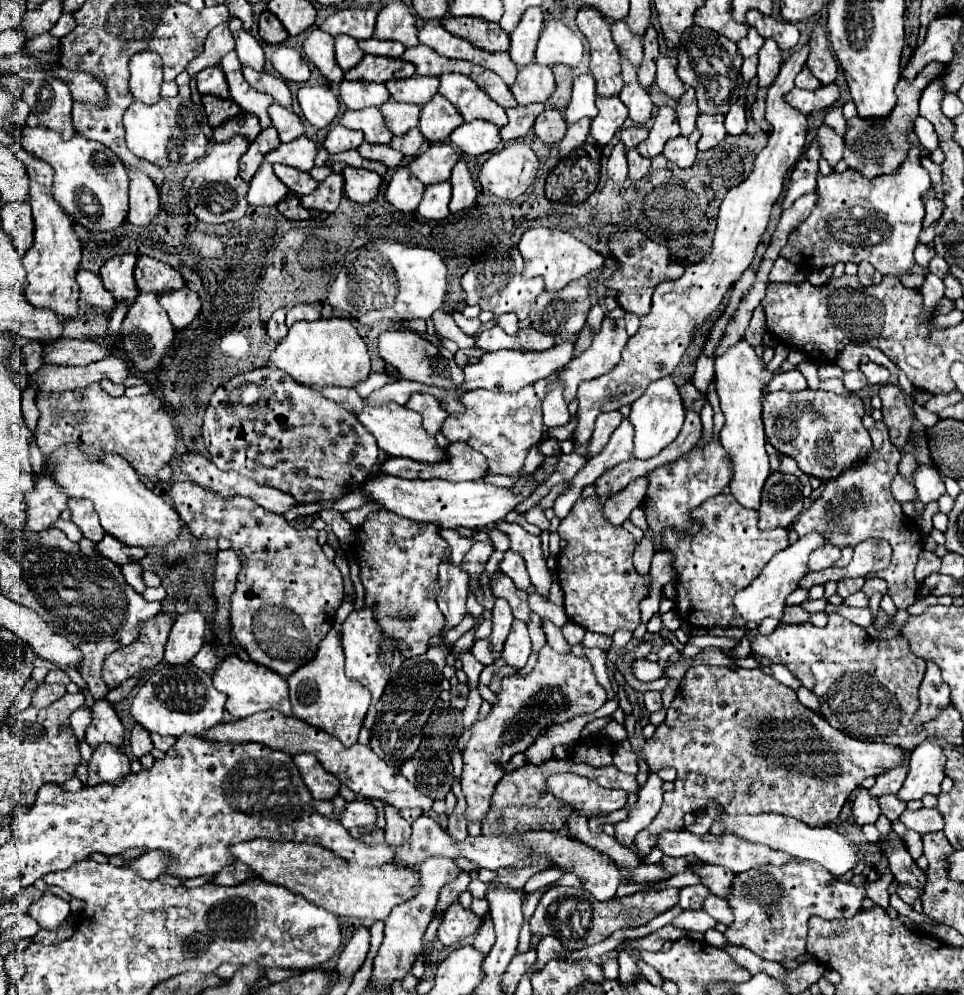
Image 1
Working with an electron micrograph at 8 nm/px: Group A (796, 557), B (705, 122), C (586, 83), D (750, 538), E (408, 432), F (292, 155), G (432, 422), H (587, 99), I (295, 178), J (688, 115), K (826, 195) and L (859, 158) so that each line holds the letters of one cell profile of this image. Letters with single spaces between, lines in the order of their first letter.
A
B
C H
D
E
F
G
I
J
K
L

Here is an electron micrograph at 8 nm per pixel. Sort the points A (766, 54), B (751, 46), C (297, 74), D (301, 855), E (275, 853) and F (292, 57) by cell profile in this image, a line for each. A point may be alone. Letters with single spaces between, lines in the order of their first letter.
A
B
C F
D E

